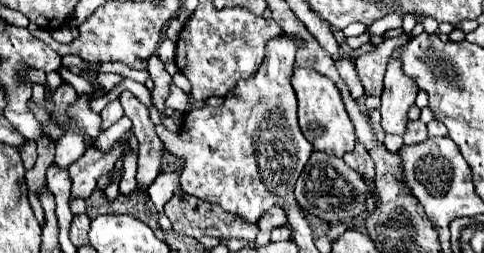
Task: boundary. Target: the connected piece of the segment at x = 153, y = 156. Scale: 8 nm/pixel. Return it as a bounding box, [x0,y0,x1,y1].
[120,91,164,187]

